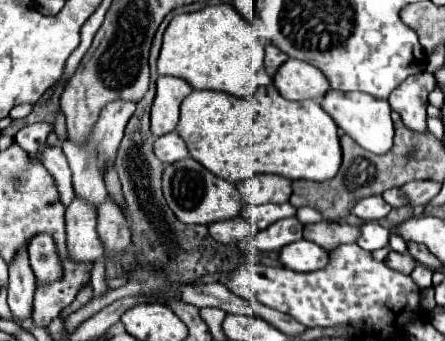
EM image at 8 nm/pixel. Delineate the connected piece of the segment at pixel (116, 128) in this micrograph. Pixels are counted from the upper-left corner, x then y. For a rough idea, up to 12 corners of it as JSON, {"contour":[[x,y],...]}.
{"contour":[[112,101],[100,111],[90,145],[66,141],[76,197],[96,211],[136,105]]}

